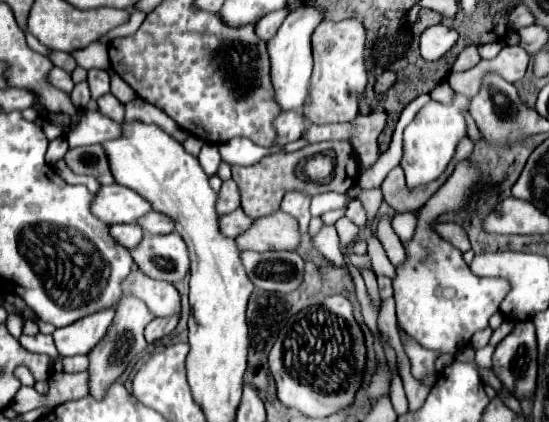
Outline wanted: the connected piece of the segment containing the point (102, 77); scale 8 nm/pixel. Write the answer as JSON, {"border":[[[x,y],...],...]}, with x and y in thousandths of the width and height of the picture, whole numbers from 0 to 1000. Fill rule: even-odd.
{"border":[[[179,161],[160,166],[160,204],[164,204],[164,223],[168,223],[171,237],[179,237],[186,223],[200,218],[197,171],[193,166],[179,166]]]}

